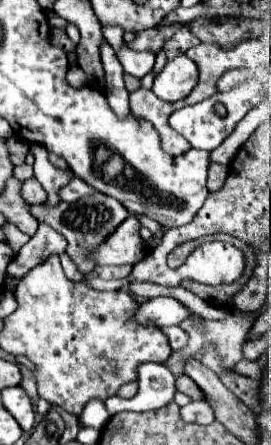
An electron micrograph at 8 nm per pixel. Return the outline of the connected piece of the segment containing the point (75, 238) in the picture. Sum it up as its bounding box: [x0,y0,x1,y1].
[31,193,129,273]

